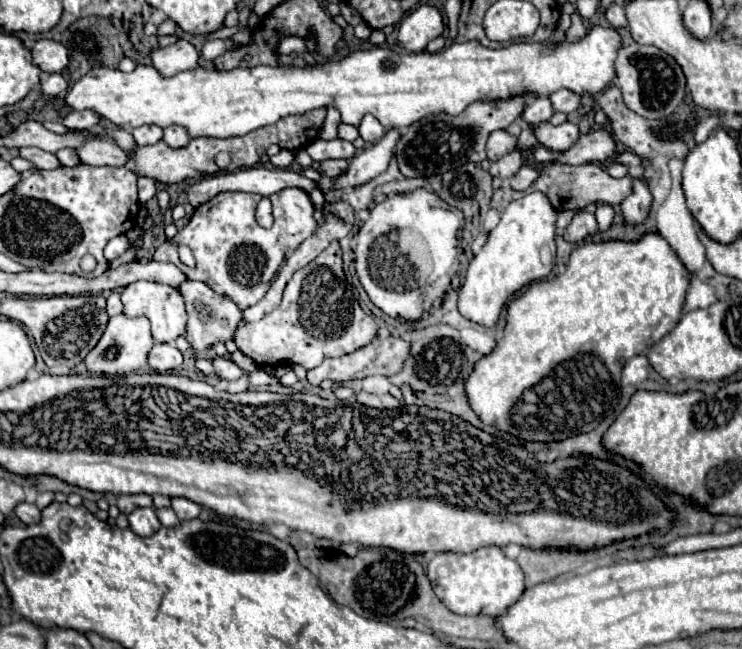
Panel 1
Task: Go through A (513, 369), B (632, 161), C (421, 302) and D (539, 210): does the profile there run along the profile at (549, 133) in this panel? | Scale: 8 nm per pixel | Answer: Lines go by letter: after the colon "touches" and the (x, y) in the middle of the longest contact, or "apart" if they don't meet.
A: apart
B: apart
C: apart
D: apart

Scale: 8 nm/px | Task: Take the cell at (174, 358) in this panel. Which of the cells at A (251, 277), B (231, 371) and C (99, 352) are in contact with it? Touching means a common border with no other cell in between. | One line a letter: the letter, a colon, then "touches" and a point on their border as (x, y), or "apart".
A: apart
B: apart
C: touches (148, 354)

